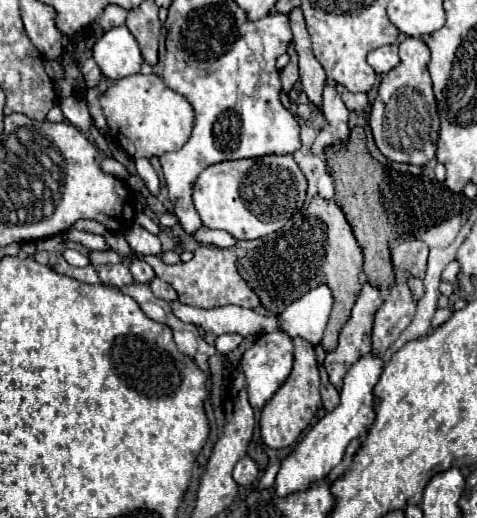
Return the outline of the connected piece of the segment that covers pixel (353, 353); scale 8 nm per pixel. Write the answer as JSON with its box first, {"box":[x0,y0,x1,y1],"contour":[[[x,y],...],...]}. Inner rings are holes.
{"box":[323,283,385,389],"contour":[[[369,283],[363,285],[363,289],[361,289],[361,293],[359,293],[359,297],[357,297],[357,301],[355,301],[355,305],[353,305],[351,317],[349,317],[349,321],[345,323],[345,327],[343,327],[343,331],[341,331],[341,335],[339,335],[339,345],[337,345],[337,349],[331,351],[331,353],[327,353],[325,363],[323,363],[325,369],[327,369],[327,373],[329,373],[329,381],[331,381],[337,389],[341,389],[343,377],[345,377],[345,373],[349,371],[349,367],[351,367],[359,357],[363,357],[365,353],[371,351],[373,317],[375,317],[377,309],[379,309],[379,305],[381,305],[383,301],[385,301],[385,299],[383,299],[383,293],[381,293],[379,287],[373,287],[373,285],[369,285]]]}

